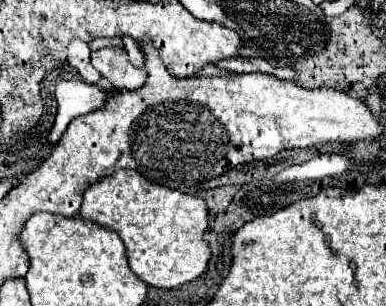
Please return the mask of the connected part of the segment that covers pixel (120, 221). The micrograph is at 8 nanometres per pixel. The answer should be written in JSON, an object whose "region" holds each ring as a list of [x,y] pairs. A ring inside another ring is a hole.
{"region":[[[119,170],[111,176],[105,176],[103,180],[89,186],[83,194],[83,204],[79,210],[81,220],[95,222],[103,228],[109,228],[117,232],[127,248],[127,258],[131,270],[137,274],[139,280],[143,280],[149,286],[171,290],[177,286],[183,286],[195,278],[199,278],[209,262],[209,246],[205,244],[203,236],[207,232],[207,206],[205,200],[199,196],[189,196],[179,190],[171,190],[167,186],[159,186],[155,182],[149,182],[135,170]]]}

